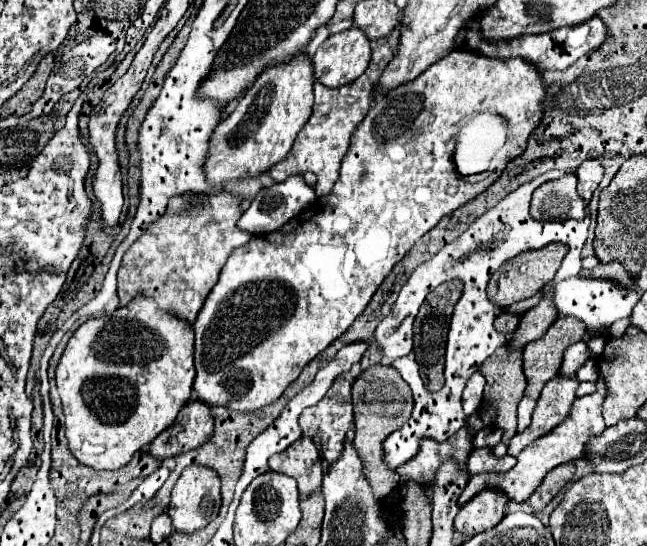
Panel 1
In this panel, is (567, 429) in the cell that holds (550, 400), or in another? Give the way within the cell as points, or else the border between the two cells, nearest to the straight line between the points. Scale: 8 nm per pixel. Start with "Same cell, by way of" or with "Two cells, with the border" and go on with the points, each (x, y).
Two cells, with the border (517, 457), (534, 440), (539, 440), (540, 436), (551, 432), (562, 420), (565, 420), (566, 416), (570, 413), (573, 401), (577, 397)

